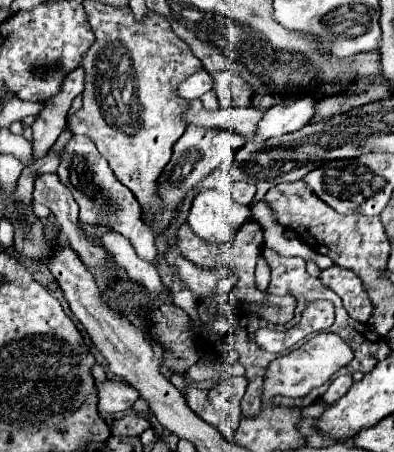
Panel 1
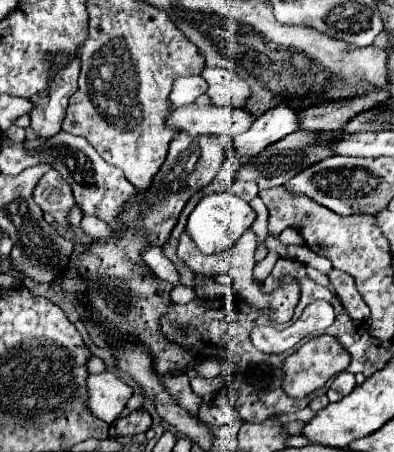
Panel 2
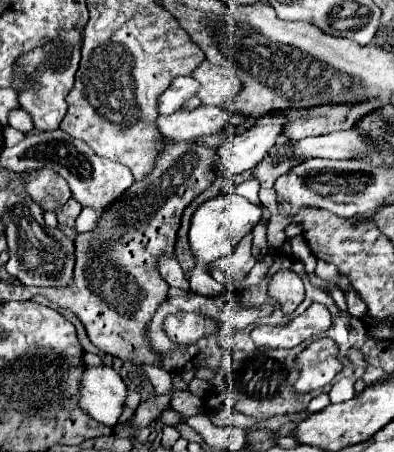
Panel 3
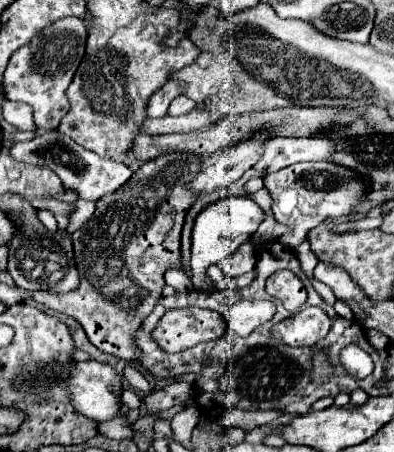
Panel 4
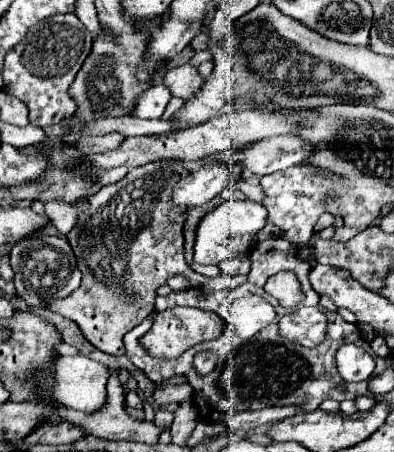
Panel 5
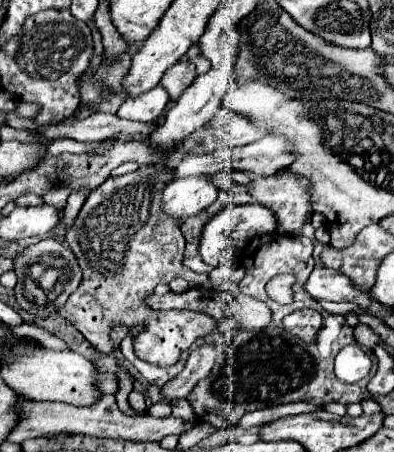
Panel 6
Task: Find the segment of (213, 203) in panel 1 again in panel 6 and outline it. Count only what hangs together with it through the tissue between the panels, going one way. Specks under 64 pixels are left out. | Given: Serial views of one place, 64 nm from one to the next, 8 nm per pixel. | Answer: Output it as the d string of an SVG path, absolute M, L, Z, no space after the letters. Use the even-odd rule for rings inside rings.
M244 204L244 206L228 206L218 216L214 216L202 232L200 240L200 256L210 266L220 266L230 260L232 252L236 248L242 248L252 236L262 234L274 234L278 230L278 218L270 208L264 208L262 204Z

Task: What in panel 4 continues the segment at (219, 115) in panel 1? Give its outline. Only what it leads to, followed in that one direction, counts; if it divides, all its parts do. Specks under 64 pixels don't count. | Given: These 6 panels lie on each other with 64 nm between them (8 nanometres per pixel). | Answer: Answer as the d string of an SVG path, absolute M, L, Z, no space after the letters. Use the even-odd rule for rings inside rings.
M188 112L184 116L164 116L164 118L146 118L140 126L144 134L172 134L172 132L192 132L196 128L206 128L218 116L212 112Z

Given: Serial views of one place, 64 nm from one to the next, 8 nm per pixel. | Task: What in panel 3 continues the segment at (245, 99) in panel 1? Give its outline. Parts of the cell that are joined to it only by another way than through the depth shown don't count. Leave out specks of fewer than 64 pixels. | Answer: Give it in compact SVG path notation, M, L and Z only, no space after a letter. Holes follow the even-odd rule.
M204 60L190 76L200 82L196 96L206 106L220 106L228 98L238 96L238 92L242 90L238 76L230 68L212 64L208 60Z

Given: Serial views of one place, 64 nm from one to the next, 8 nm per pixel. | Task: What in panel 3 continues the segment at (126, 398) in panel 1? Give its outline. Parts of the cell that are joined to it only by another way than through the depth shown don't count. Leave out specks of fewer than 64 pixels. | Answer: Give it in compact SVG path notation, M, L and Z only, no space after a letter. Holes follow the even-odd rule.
M84 366L80 378L78 406L94 420L114 428L122 414L126 386L120 374L110 366Z

